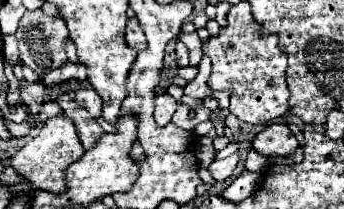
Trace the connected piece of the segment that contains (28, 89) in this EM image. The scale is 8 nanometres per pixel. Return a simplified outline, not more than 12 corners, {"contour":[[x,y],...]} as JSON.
{"contour":[[19,81],[19,95],[31,113],[43,105],[43,85]]}

